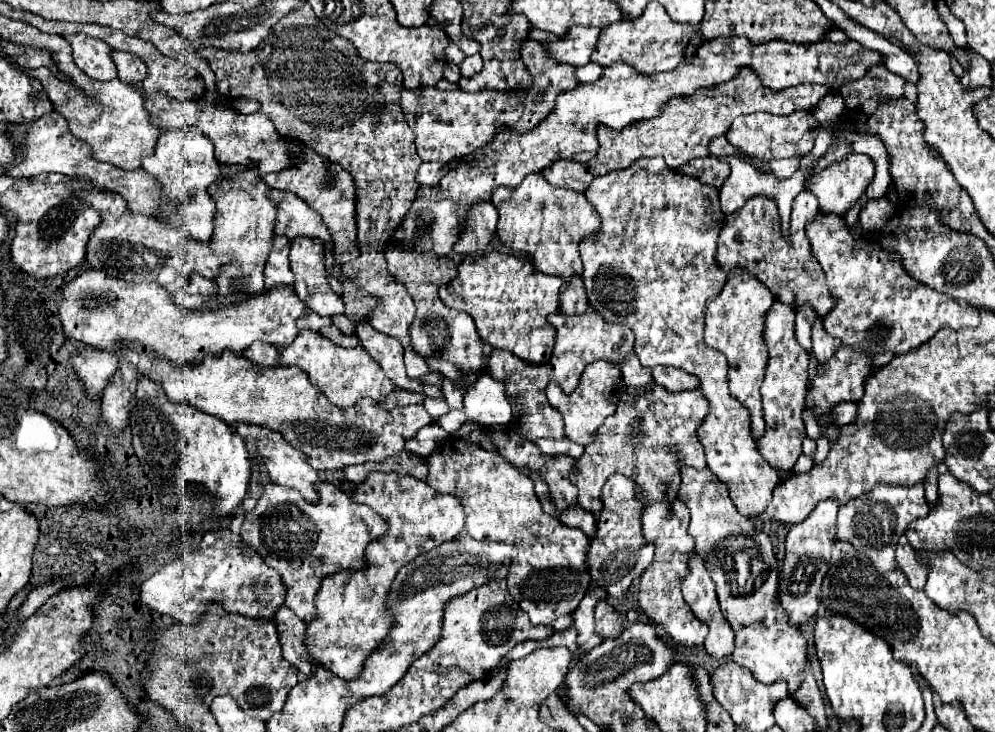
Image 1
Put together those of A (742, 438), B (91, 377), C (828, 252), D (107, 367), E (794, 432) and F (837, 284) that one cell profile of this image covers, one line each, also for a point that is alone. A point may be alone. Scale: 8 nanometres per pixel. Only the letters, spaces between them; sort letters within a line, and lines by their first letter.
A
B D
C F
E

